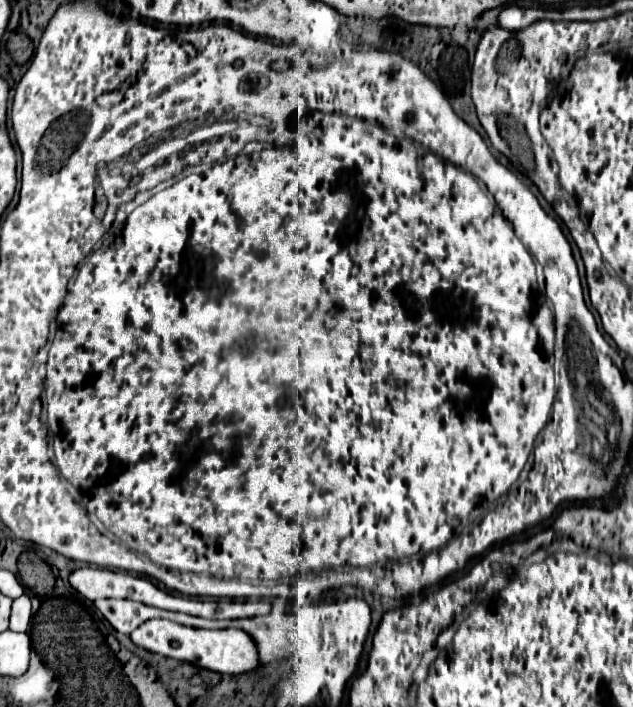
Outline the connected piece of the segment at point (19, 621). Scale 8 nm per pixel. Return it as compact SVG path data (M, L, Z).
M24 594L24 596L16 598L14 604L12 604L10 630L14 630L14 632L26 632L28 626L30 626L30 618L32 618L32 604L30 604L30 596Z

